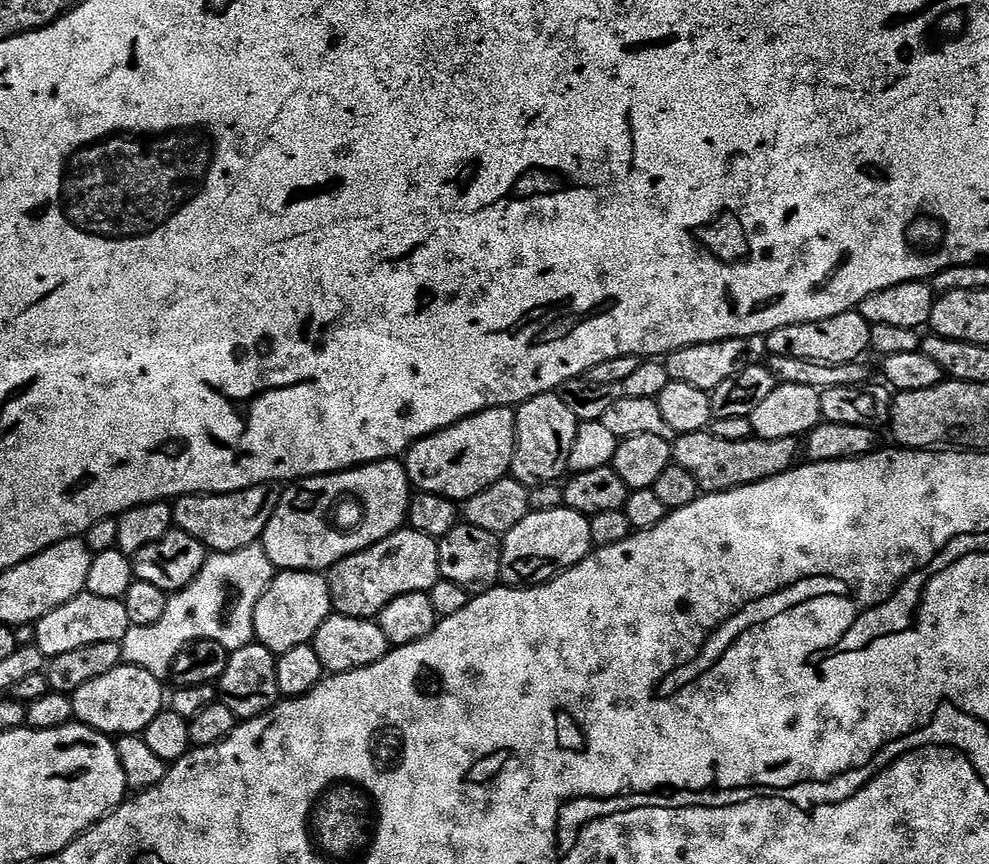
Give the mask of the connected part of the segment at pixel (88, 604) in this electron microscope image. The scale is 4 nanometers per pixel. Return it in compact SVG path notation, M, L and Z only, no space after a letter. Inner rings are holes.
M87 591L66 602L66 606L50 610L50 614L37 620L35 625L35 646L45 658L67 654L69 650L79 650L82 646L94 646L94 642L123 642L132 627L123 600L98 598Z

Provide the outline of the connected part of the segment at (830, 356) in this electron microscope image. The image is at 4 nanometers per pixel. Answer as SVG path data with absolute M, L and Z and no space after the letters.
M859 310L838 314L818 322L806 322L794 326L782 326L769 332L766 337L769 353L782 358L806 358L810 362L823 364L855 364L872 346L872 325L862 318Z

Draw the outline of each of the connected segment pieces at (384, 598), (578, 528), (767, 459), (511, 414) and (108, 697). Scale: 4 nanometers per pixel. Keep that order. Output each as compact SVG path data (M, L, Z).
M401 530L361 552L342 558L327 569L328 589L335 615L371 620L402 594L431 592L442 579L438 566L438 543L431 536Z
M559 508L558 510L546 510L545 512L529 511L526 518L522 518L522 522L518 522L518 526L514 526L514 530L504 533L502 537L502 570L500 571L501 581L508 586L535 586L538 584L546 584L553 576L558 576L562 572L568 571L568 569L580 564L588 557L588 553L593 551L594 545L590 538L590 519L589 517L578 514L574 510L569 508Z
M710 430L681 432L671 441L671 445L672 463L682 466L682 470L687 470L704 494L729 492L731 488L741 488L747 484L757 484L774 478L797 467L796 455L799 457L802 452L801 441L797 438L753 438L726 442L726 438L718 438Z
M487 408L473 416L467 416L457 424L451 424L440 432L423 436L416 441L406 453L408 479L413 489L445 496L457 502L474 498L474 494L482 494L486 486L494 486L494 482L505 479L512 471L512 459L516 449L516 414L512 408Z
M121 663L119 668L110 670L110 674L102 674L102 678L93 678L91 682L86 682L86 686L78 686L78 690L71 693L74 717L79 723L113 738L142 734L146 726L150 726L150 722L154 722L154 718L158 718L158 714L165 711L166 692L164 696L164 688L160 684L163 684L161 677L150 674L145 668Z

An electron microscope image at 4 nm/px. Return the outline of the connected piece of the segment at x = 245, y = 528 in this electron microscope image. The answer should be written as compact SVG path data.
M259 484L237 492L182 496L172 504L172 518L179 531L198 538L213 553L242 550L263 537L274 510L278 510L280 494L276 484Z

